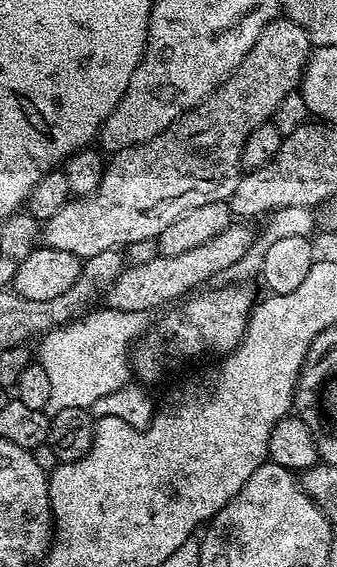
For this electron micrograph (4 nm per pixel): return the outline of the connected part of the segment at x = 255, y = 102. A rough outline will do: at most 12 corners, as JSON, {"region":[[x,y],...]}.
{"region":[[272,20],[237,71],[44,221],[82,258],[228,201],[311,45]]}

